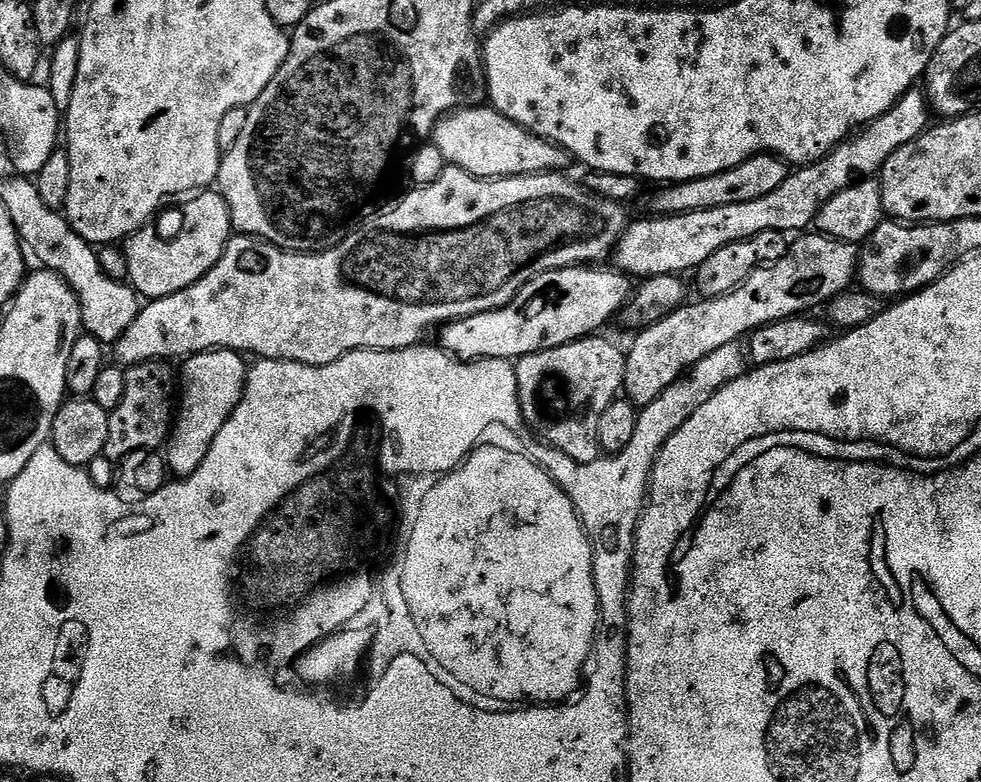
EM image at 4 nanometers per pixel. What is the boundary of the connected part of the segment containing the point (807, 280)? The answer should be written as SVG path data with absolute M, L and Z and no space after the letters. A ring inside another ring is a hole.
M819 234L797 235L783 258L755 268L733 292L700 298L697 304L685 303L677 312L654 322L654 326L639 329L636 341L626 348L623 395L637 409L645 408L662 390L702 362L706 354L743 341L762 326L827 305L838 294L849 291L857 276L857 245Z

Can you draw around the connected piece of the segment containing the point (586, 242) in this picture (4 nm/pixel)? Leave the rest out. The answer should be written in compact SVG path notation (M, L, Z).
M448 166L437 180L413 187L413 192L402 197L389 212L384 212L381 216L373 215L367 222L349 232L341 244L335 244L333 248L327 248L324 252L287 252L285 248L276 248L267 244L265 240L257 240L255 236L233 235L220 261L202 279L194 282L194 286L178 290L178 294L148 300L141 307L138 318L130 322L130 330L126 330L126 334L122 334L122 338L114 345L116 356L121 360L117 361L124 366L141 364L146 360L172 362L175 361L175 356L187 358L199 352L208 352L211 348L229 348L231 352L241 354L253 352L253 357L266 360L289 360L310 366L326 366L351 352L397 352L403 348L415 348L432 327L435 329L470 314L505 308L516 297L518 290L522 290L526 282L538 278L538 274L546 274L559 268L584 266L589 262L600 262L603 261L600 260L603 256L613 255L616 243L620 241L630 223L630 216L624 213L625 205L596 196L588 191L583 183L576 181L575 184L566 177L567 175L558 172L543 172L533 176L503 176L497 180L480 180L466 170Z

